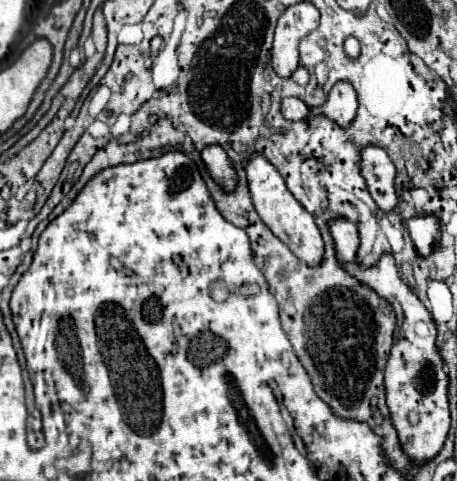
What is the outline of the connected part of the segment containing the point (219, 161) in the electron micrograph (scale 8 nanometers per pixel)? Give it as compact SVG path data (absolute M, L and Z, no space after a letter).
M218 145L204 149L202 159L214 177L214 181L224 181L224 185L232 185L232 165L228 165L228 155Z

